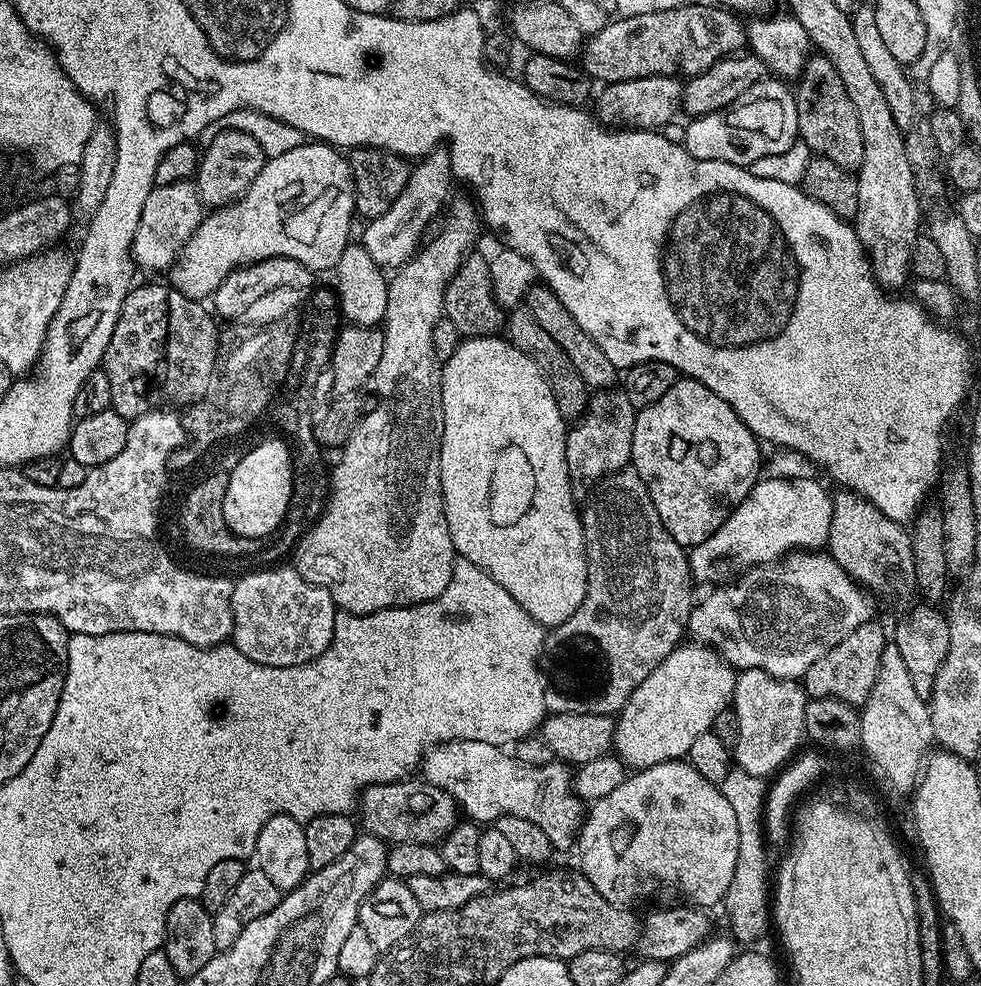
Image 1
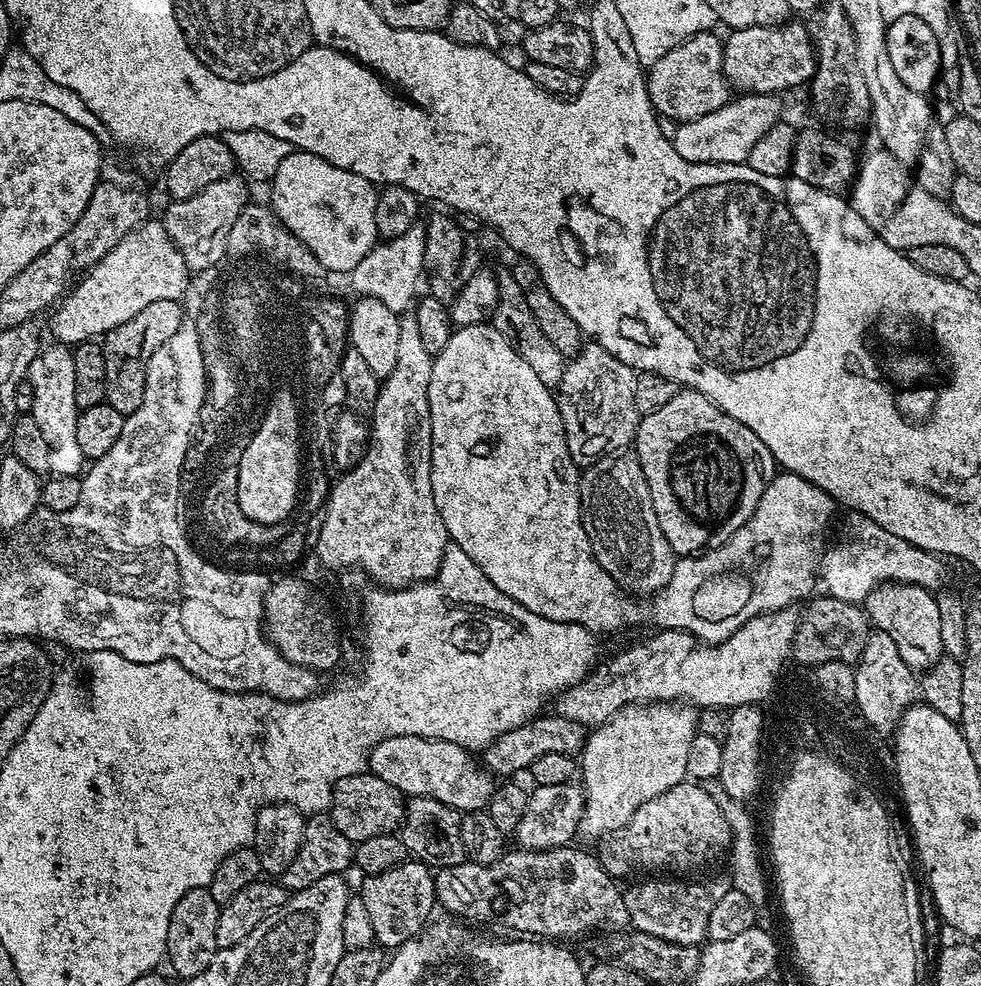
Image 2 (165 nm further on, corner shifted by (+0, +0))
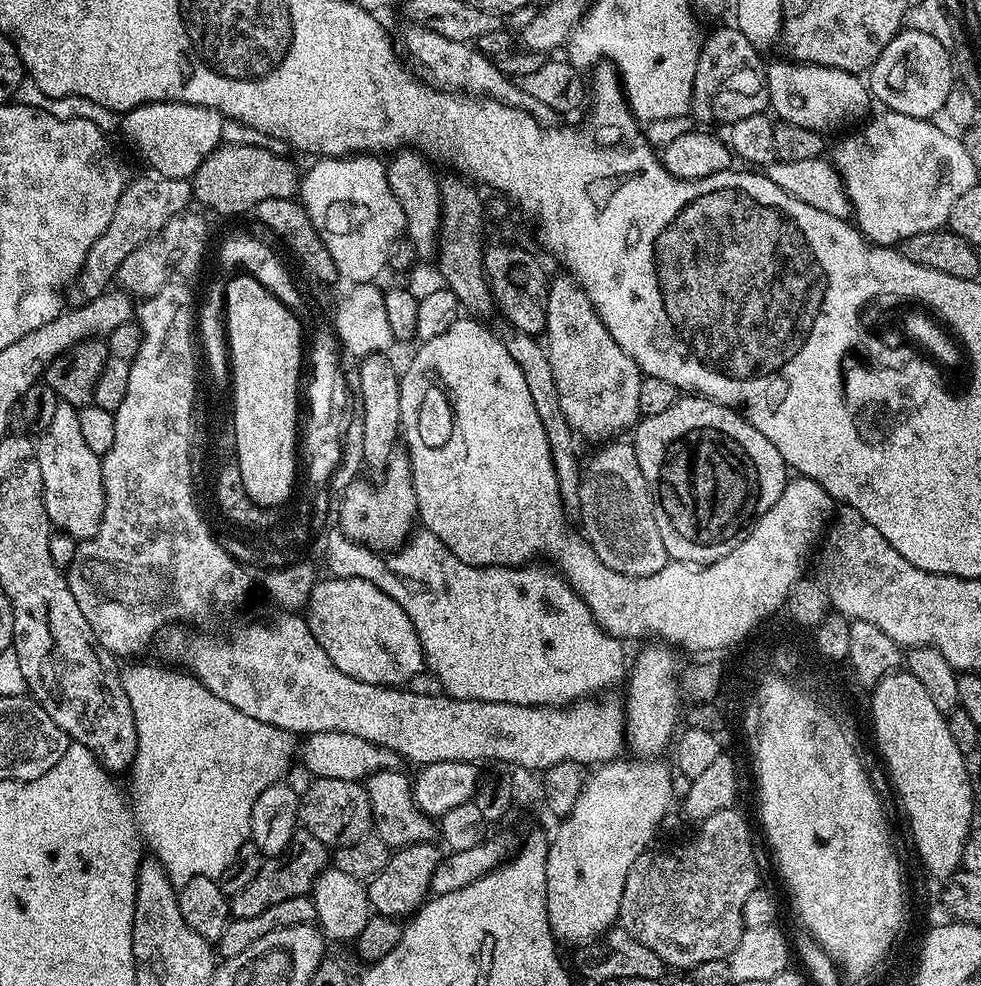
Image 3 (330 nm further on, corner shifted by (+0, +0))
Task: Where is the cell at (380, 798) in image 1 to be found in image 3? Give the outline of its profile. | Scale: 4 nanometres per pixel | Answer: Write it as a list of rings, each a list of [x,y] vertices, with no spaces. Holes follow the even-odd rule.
[[[316,778],[300,796],[299,823],[303,831],[314,834],[330,850],[356,844],[373,831],[374,821],[368,789],[355,780],[338,778]]]

